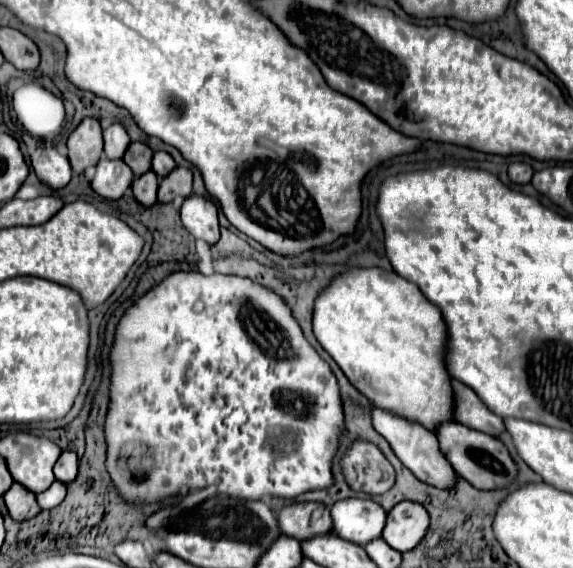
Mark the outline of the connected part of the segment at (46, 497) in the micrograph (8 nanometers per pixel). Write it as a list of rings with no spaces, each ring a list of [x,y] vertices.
[[[54,480],[52,486],[44,492],[40,492],[36,498],[38,498],[38,504],[42,508],[54,508],[66,498],[66,484],[60,482],[60,480]]]

